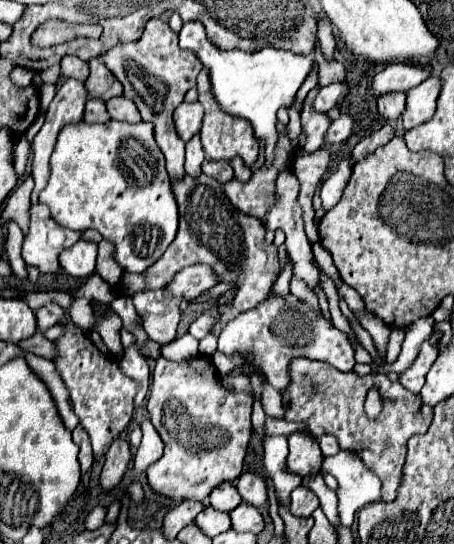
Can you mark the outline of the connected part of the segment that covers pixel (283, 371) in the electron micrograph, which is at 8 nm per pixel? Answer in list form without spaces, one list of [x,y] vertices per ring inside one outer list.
[[[288,294],[286,298],[278,298],[278,300],[270,296],[256,308],[246,310],[234,320],[230,320],[218,338],[218,350],[226,356],[242,354],[252,358],[252,362],[256,362],[262,368],[268,382],[276,390],[288,386],[288,362],[290,358],[296,356],[324,360],[344,372],[352,370],[354,366],[354,350],[348,336],[336,330],[328,320],[318,318],[312,312],[312,308],[300,302],[294,294]]]

